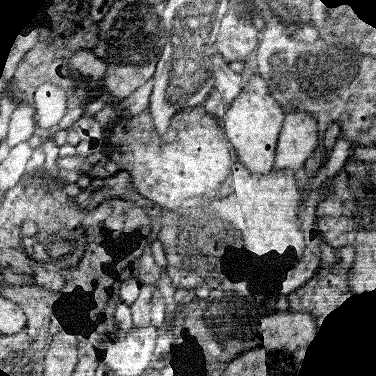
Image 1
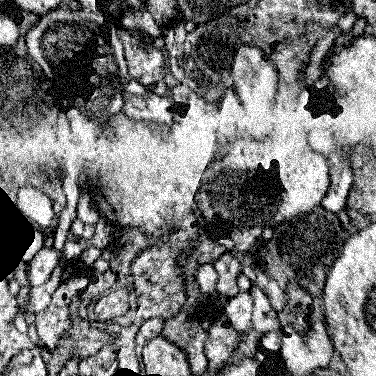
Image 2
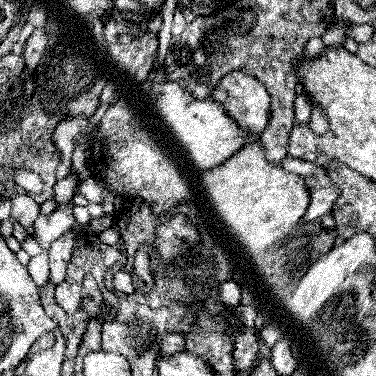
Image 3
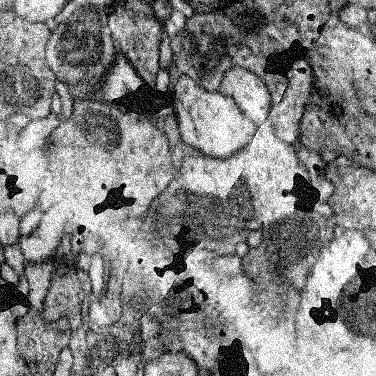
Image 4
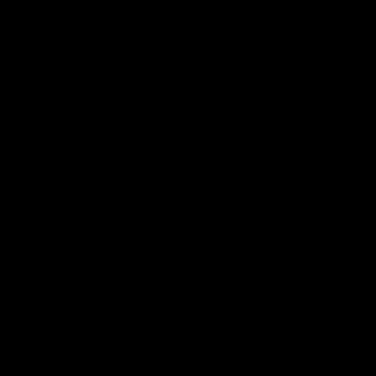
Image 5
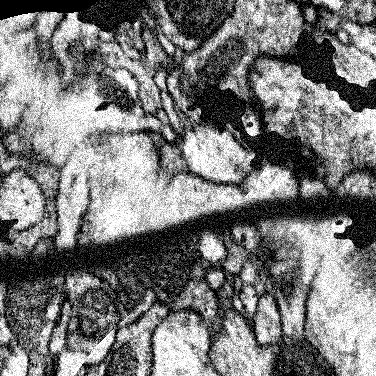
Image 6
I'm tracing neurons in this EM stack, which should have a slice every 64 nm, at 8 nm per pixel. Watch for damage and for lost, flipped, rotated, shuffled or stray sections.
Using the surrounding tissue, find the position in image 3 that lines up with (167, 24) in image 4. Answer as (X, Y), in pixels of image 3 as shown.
(166, 33)

